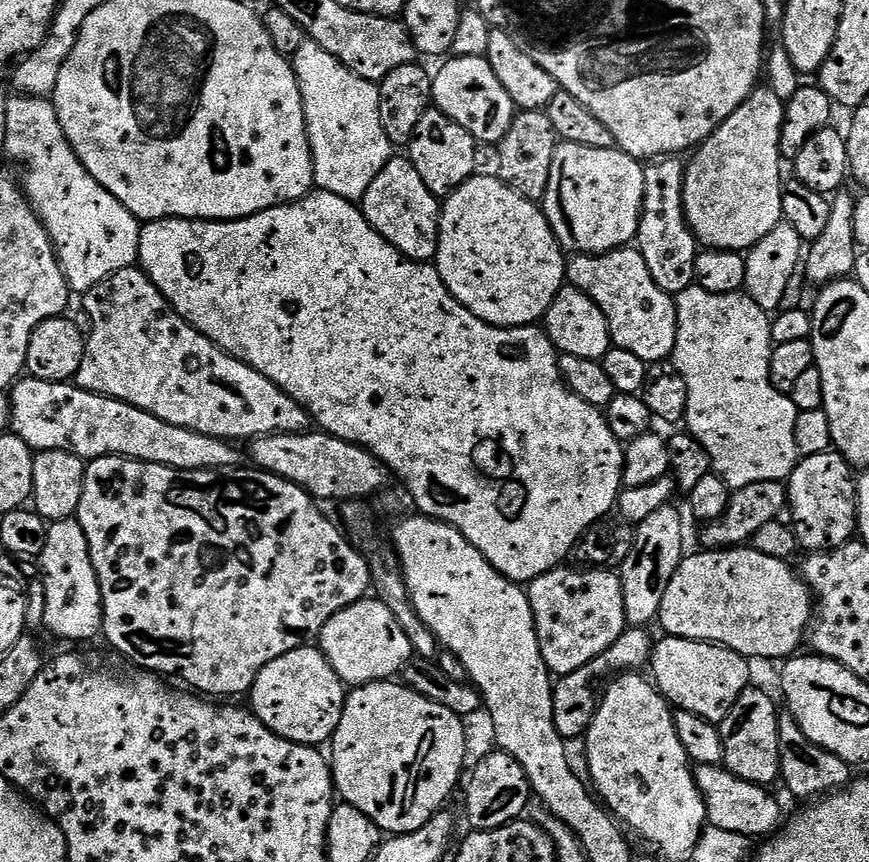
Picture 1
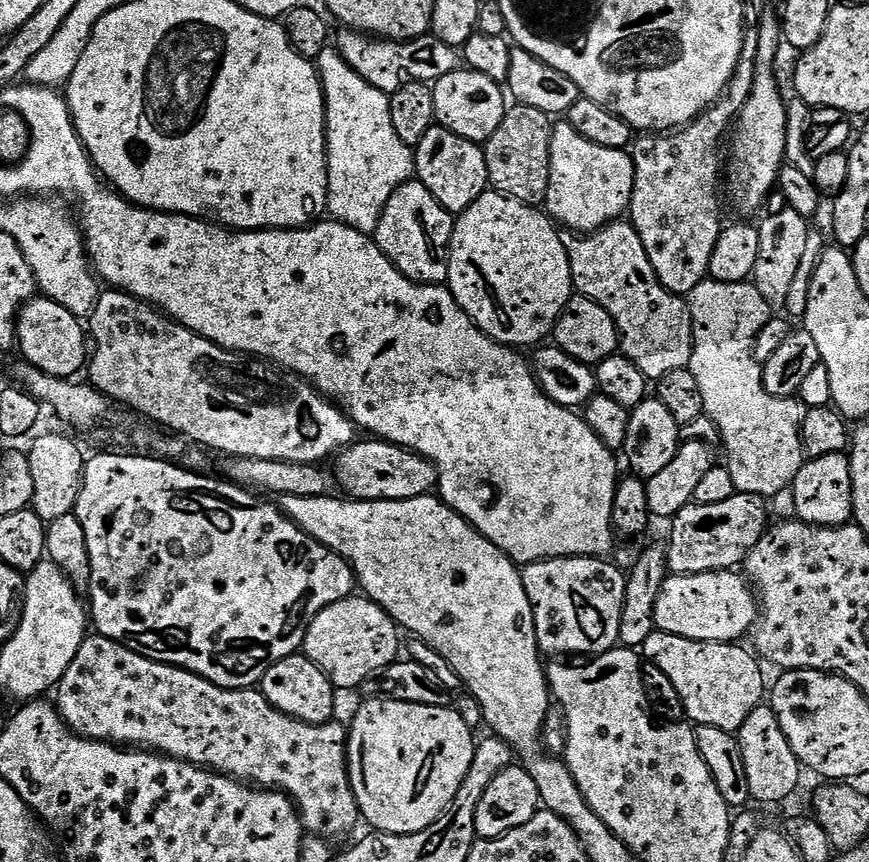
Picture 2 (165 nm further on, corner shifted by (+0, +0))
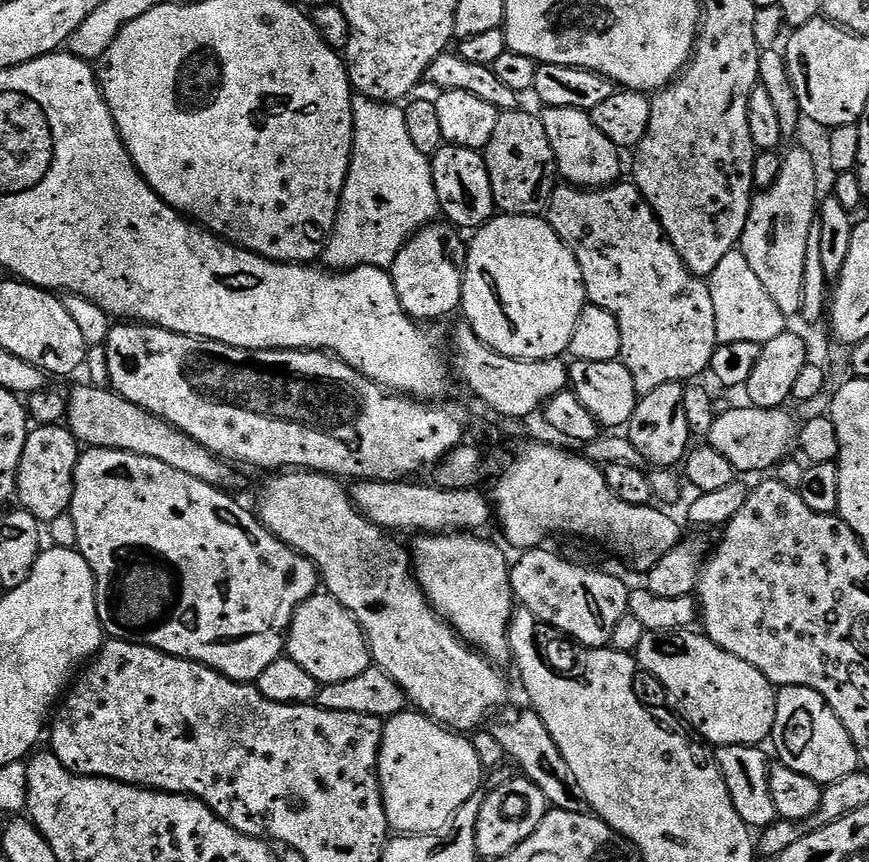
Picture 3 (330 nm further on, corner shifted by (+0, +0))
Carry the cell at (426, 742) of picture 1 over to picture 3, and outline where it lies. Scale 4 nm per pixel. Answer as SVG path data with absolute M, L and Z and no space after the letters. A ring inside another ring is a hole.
M415 710L394 714L383 721L383 726L376 773L380 779L380 793L389 829L409 836L427 836L440 832L452 821L454 814L458 814L458 810L481 791L480 779L486 775L486 769L480 764L471 739Z

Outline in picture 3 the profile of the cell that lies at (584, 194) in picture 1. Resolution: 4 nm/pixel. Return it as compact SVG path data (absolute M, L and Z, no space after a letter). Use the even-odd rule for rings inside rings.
M545 107L543 111L539 113L539 118L542 126L546 130L546 138L550 138L550 146L554 150L556 171L567 183L578 188L591 190L594 188L607 188L609 184L615 184L621 179L621 149L616 148L614 142L610 142L610 138L606 138L606 134L602 134L602 130L598 130L598 126L594 126L594 122L589 113L583 112L581 108Z

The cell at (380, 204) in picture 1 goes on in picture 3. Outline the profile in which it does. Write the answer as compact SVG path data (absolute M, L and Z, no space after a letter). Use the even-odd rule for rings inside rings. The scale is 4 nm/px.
M447 222L425 224L406 241L394 258L390 269L394 290L398 294L398 302L402 302L402 310L406 310L413 320L428 322L431 316L440 320L460 308L464 269L458 259L462 252L459 235L461 233Z

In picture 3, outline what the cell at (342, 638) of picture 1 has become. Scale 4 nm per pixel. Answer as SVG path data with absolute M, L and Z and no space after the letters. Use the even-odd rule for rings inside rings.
M327 594L311 596L294 614L286 637L287 659L298 662L306 674L316 679L317 685L347 682L362 674L362 670L373 667L372 651L368 649L368 640L364 637L362 626L338 602Z

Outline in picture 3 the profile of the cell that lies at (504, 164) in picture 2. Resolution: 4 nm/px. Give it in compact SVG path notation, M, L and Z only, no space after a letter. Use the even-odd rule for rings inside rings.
M501 111L494 126L494 134L490 134L490 142L482 149L482 155L486 162L486 170L490 174L490 190L494 190L497 209L506 216L540 216L547 209L552 190L558 184L556 159L554 150L550 146L550 138L546 138L546 130L539 115L531 116L528 112L520 111Z

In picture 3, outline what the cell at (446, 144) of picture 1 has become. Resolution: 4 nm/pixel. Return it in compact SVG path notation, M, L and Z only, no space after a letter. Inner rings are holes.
M445 143L432 153L430 159L434 190L438 194L440 210L447 223L460 230L475 230L492 219L497 211L494 190L490 190L490 174L486 170L483 155L477 149Z

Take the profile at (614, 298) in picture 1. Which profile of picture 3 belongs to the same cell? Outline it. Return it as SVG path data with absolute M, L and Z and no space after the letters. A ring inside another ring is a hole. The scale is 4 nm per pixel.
M567 182L561 183L552 190L552 197L546 209L546 219L550 227L554 230L554 234L558 234L558 238L562 238L562 242L574 254L574 258L582 270L584 295L587 303L598 306L610 314L614 314L614 318L618 322L618 331L622 334L620 360L623 361L623 364L630 372L637 393L643 394L650 390L658 390L658 386L695 381L697 378L700 378L703 372L705 375L705 373L709 371L712 355L716 352L718 341L716 331L714 330L714 302L710 299L707 279L693 274L682 262L678 250L674 250L674 246L666 238L666 234L662 230L662 226L658 222L654 210L646 202L646 198L643 194L637 190L635 183L624 183L625 182L617 182L615 184L609 184L607 188L594 188L591 190L578 188Z

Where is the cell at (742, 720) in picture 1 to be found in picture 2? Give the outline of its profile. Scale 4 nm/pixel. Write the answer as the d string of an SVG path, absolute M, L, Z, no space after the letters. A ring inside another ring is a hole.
M761 706L750 710L750 718L742 722L738 739L742 750L742 766L746 766L746 782L750 782L751 799L760 804L780 804L790 799L800 784L802 765L772 707Z

